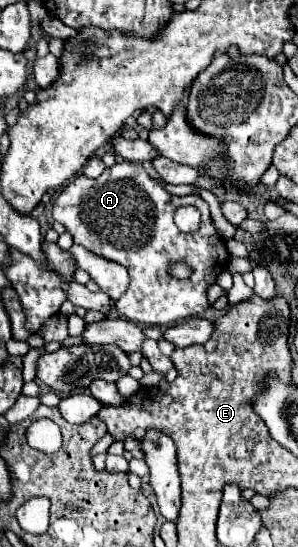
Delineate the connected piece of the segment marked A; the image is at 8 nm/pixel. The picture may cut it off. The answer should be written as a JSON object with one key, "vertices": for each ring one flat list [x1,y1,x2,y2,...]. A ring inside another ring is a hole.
{"vertices":[[115,163,97,179,75,175,53,203,53,219,65,225,77,245,99,257,107,257,129,271,131,283,127,295,115,301,115,309,123,319,133,323,171,325,177,319,201,315,211,307,207,289,229,265,229,251,211,221,209,205,197,195,169,195,147,175,141,163],[181,205,193,205,201,211,199,231,181,233,177,229,173,213],[173,261,187,261,195,273,185,281,169,277,167,267]]}

